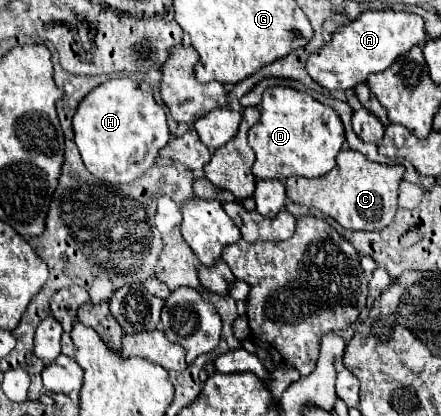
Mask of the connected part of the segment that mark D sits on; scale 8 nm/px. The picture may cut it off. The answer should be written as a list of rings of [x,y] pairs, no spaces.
[[[267,88],[261,100],[261,118],[259,122],[249,130],[249,146],[255,150],[257,160],[253,164],[253,174],[261,180],[281,180],[285,182],[291,176],[323,176],[329,170],[335,168],[335,158],[341,152],[345,144],[345,130],[339,114],[313,100],[309,94],[299,92],[295,88]]]

